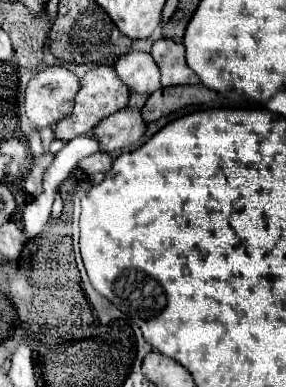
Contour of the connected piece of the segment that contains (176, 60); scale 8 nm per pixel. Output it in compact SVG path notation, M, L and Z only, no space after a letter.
M160 39L152 45L150 55L160 67L162 73L162 87L174 85L198 85L200 79L190 71L184 59L184 45L178 45L170 39Z

